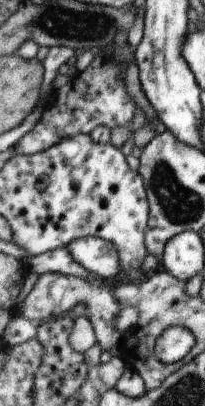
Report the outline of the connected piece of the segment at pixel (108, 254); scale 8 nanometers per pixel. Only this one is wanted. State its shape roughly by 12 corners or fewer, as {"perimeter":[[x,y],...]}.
{"perimeter":[[86,236],[65,245],[88,273],[108,278],[121,270],[109,240]]}

